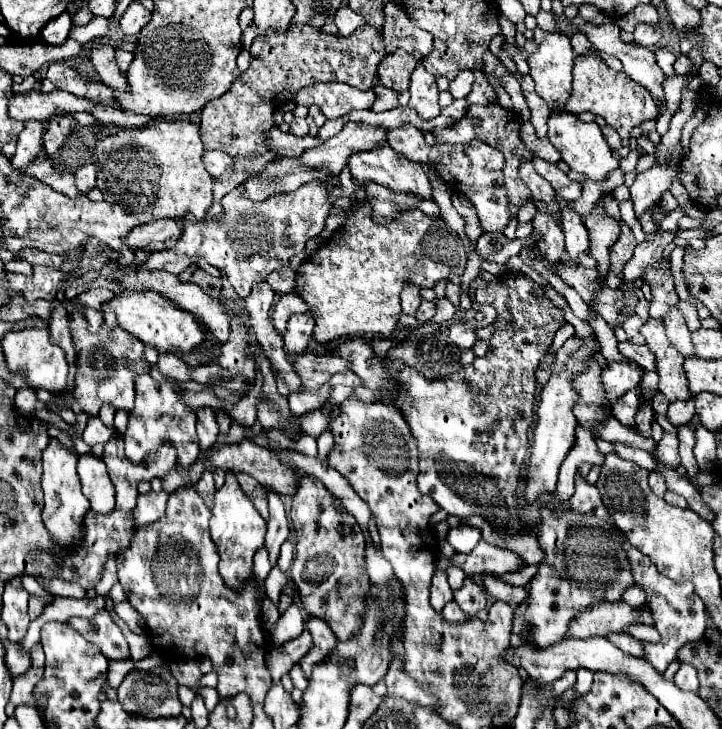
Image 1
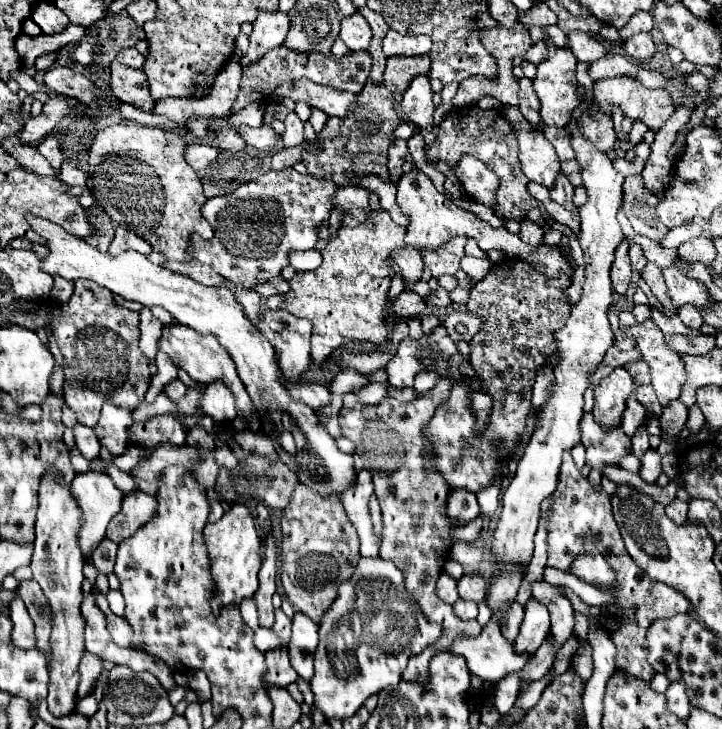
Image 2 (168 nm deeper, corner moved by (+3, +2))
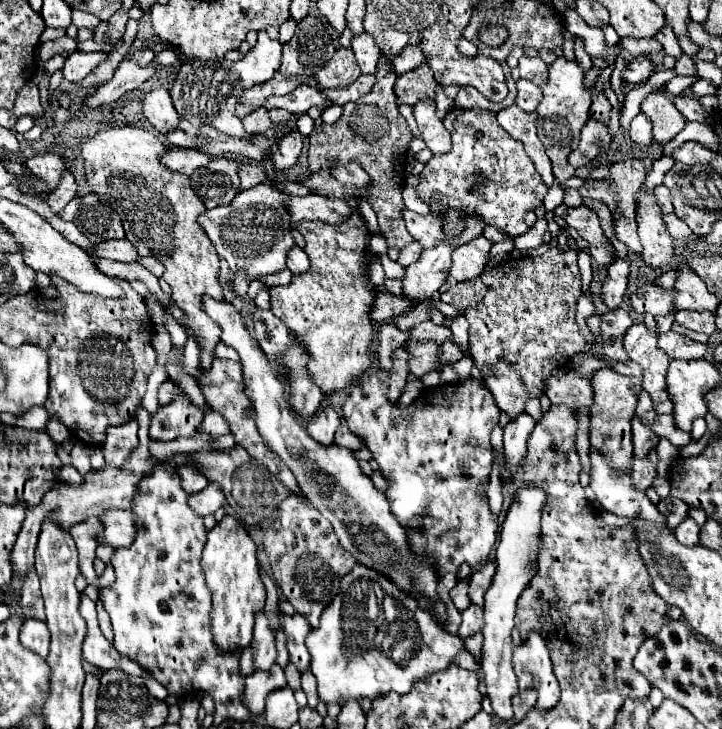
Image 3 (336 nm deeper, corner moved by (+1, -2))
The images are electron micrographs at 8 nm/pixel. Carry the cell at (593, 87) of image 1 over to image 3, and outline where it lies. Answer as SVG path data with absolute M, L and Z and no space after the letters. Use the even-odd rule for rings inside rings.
M662 91L650 93L642 101L640 111L652 121L652 135L658 143L668 143L686 123L682 113L674 107L672 99Z

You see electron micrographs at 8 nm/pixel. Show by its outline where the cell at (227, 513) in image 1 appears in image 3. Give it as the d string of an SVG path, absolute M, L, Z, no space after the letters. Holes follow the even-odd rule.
M226 515L208 531L208 539L202 551L202 571L206 585L212 591L212 633L214 643L222 651L232 651L236 647L248 647L254 631L254 611L264 607L266 591L258 575L256 543L238 519Z

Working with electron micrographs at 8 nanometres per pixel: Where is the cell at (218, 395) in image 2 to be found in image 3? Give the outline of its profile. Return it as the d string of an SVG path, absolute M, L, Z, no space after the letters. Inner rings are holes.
M214 409L204 413L200 429L202 429L202 433L206 433L210 437L220 437L220 435L228 435L230 433L230 425L228 425L226 417L222 413L214 411Z

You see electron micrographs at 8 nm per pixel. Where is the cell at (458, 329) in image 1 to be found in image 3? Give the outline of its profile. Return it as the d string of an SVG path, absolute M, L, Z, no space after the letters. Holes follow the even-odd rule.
M410 341L406 351L410 353L410 371L418 377L440 365L440 345L434 341Z

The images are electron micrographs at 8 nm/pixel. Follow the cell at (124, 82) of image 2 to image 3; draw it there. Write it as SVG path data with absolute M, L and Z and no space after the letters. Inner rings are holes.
M158 85L156 89L152 89L142 97L142 113L150 121L150 125L160 133L174 129L180 119L180 115L172 105L168 89L164 89L162 85Z

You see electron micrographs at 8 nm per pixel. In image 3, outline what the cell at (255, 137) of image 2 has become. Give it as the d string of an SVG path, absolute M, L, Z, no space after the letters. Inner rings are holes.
M258 31L258 41L256 45L240 59L240 61L204 61L204 81L200 75L200 105L198 105L198 115L202 123L214 125L218 131L238 137L238 139L248 139L248 133L244 131L240 119L234 115L234 97L240 97L246 87L252 87L256 83L272 79L274 71L280 67L282 59L282 43L278 39L270 39L266 31Z

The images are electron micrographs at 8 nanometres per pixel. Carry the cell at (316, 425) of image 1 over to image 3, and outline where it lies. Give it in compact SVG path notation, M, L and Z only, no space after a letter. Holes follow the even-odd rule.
M344 417L340 419L340 429L338 429L338 435L336 435L334 443L336 443L336 445L342 445L342 447L348 447L348 449L352 449L352 451L364 447L364 443L362 443L354 433L350 433L348 423L346 423Z

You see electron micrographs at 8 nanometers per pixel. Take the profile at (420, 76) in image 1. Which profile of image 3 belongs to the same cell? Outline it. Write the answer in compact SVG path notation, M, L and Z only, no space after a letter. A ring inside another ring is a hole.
M418 101L414 105L414 117L422 133L422 139L426 141L426 147L432 149L432 153L450 151L450 133L438 119L434 101Z

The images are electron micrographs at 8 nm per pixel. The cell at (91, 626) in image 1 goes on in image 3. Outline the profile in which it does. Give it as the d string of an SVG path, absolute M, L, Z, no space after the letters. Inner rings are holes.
M82 595L80 611L82 611L82 617L86 619L86 625L88 625L88 633L86 633L86 639L82 645L82 659L96 665L96 667L102 667L104 671L122 669L128 675L138 675L138 677L148 679L148 673L142 671L142 667L138 667L138 663L134 663L132 659L126 659L124 655L118 655L114 645L102 635L102 631L98 627L98 619L96 619L94 601L88 599L86 595Z

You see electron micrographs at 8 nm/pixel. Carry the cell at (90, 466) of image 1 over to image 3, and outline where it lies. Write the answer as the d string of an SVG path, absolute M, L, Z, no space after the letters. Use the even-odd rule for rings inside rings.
M94 515L94 517L88 517L86 521L78 523L78 525L72 525L70 527L70 535L74 537L76 541L76 547L78 547L78 557L80 557L80 571L82 575L86 575L88 583L90 585L96 585L98 587L98 575L94 571L94 551L96 547L100 545L100 535L104 531L104 525L102 525L102 515Z

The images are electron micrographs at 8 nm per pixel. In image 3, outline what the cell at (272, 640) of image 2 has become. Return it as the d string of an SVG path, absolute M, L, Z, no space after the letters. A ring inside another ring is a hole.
M246 647L240 655L240 667L242 667L242 673L244 675L250 675L254 671L254 649L252 647Z

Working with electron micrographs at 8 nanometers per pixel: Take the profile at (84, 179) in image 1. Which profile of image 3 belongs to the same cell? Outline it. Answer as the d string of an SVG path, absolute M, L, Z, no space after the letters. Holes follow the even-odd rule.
M64 171L62 173L62 183L48 195L48 205L54 213L62 211L66 207L66 203L70 199L76 197L76 191L78 191L78 183L74 179L74 175L70 171Z

